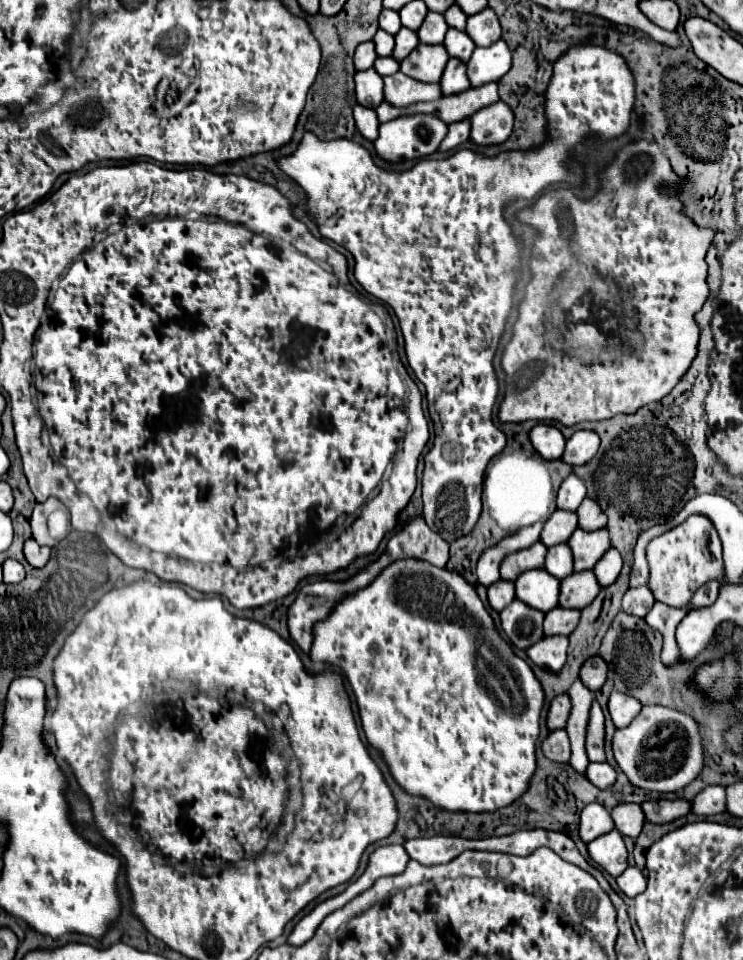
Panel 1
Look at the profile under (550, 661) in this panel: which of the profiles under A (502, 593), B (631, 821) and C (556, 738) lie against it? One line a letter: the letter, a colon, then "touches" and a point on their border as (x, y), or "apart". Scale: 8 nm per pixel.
A: apart
B: apart
C: apart

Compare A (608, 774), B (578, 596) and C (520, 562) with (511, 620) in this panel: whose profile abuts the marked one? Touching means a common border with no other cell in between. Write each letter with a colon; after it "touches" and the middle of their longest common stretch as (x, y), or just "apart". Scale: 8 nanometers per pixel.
A: apart
B: apart
C: apart

